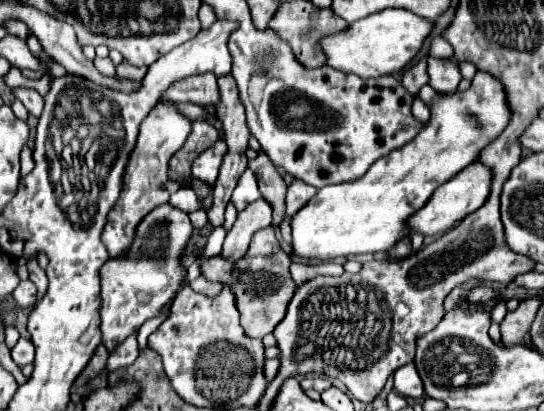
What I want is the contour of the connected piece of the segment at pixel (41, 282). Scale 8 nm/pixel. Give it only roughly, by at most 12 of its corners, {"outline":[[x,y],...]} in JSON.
{"outline":[[37,260],[23,262],[29,278],[37,286],[37,300],[47,290],[47,276]]}

